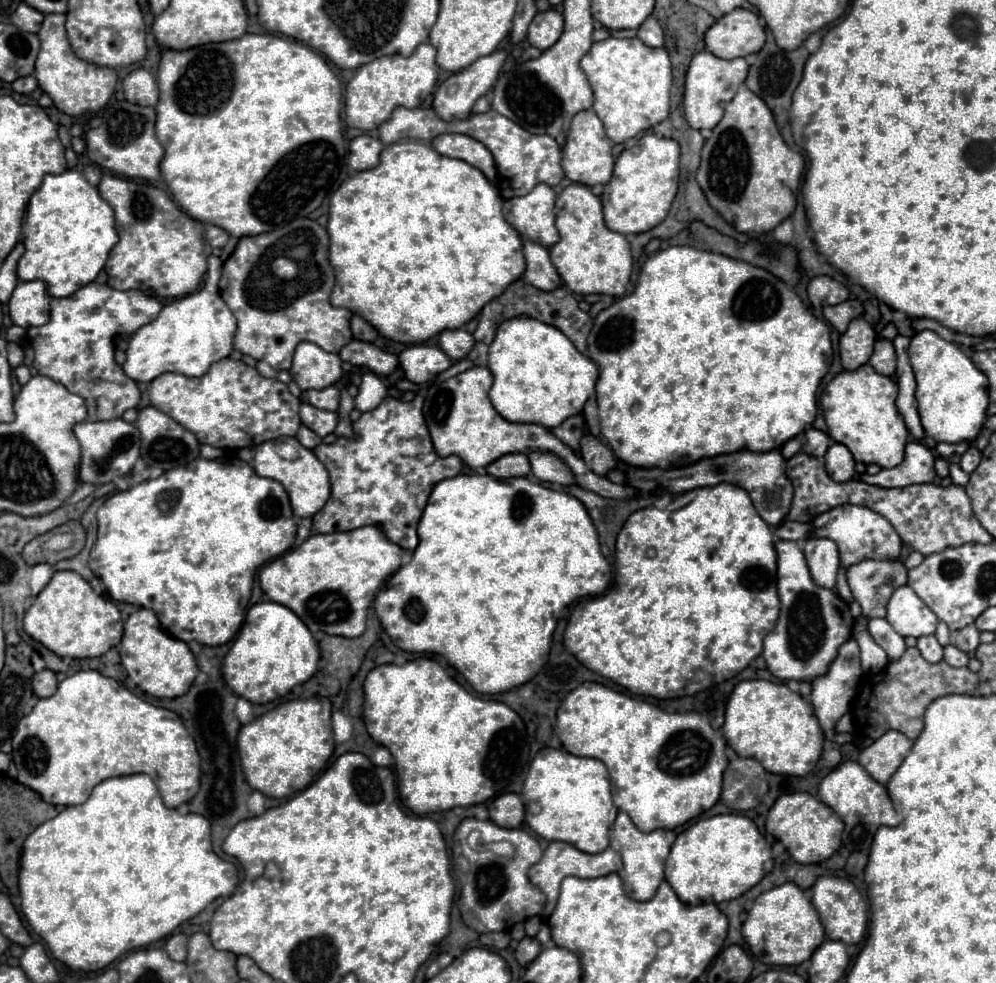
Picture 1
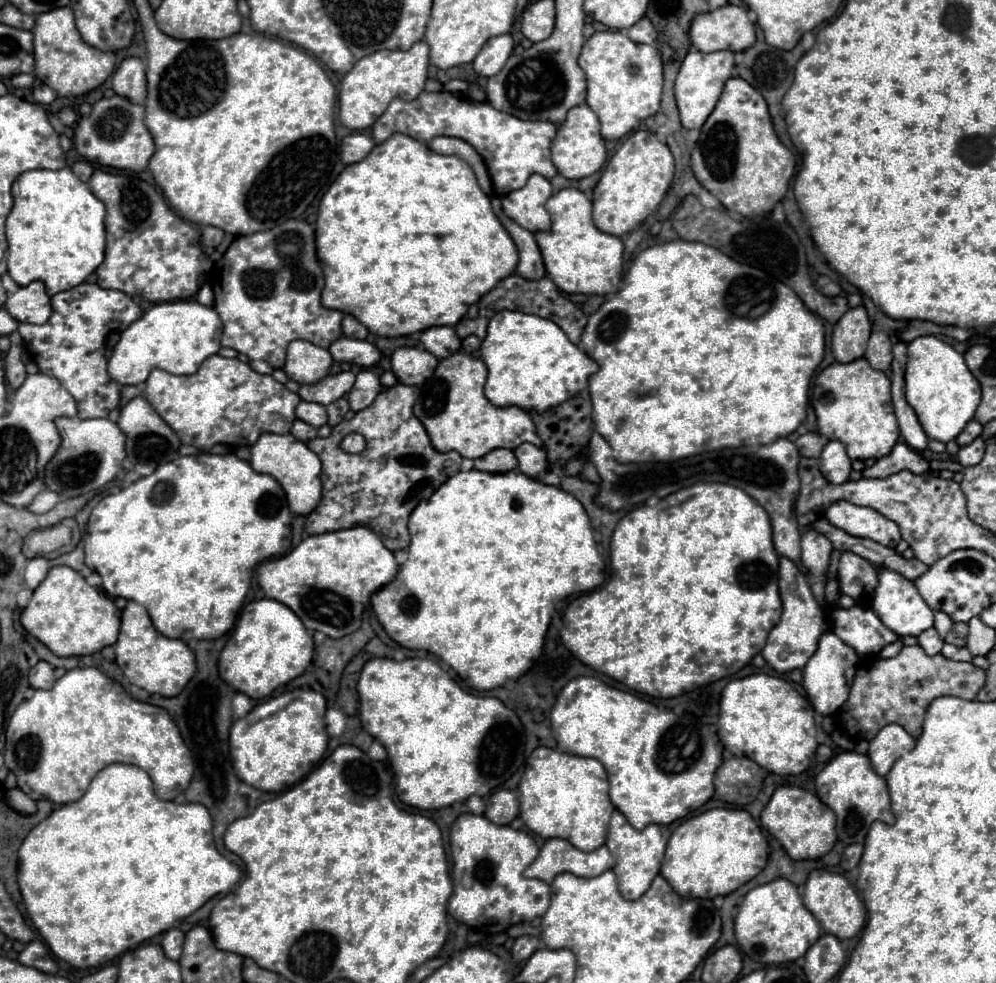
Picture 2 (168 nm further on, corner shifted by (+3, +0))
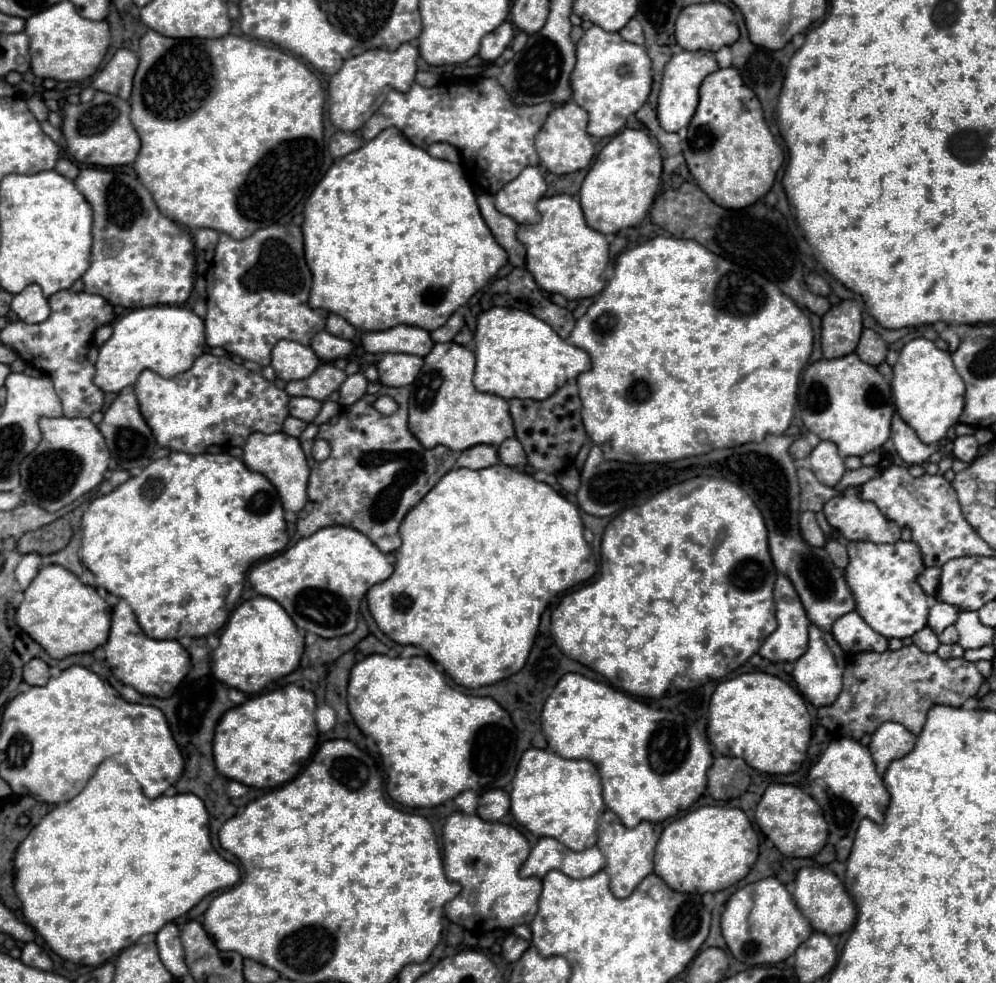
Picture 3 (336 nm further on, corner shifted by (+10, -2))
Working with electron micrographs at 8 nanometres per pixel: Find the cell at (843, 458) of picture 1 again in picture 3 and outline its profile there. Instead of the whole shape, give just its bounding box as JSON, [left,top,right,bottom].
[810,442,846,486]

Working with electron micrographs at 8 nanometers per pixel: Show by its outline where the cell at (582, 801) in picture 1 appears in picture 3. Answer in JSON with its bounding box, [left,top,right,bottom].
[509,748,606,852]

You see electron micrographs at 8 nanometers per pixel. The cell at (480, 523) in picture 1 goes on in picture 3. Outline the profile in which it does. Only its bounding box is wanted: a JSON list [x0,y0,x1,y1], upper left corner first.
[366,464,596,688]

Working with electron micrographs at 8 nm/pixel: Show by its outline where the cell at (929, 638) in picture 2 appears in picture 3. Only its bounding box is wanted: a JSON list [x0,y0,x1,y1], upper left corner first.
[912,628,940,652]

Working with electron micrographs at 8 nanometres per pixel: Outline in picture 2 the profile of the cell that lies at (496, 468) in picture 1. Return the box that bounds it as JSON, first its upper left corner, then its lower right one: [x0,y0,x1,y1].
[473,448,517,472]

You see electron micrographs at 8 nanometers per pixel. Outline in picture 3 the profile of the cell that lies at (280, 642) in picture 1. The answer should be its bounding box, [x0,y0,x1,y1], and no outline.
[212,596,304,694]

